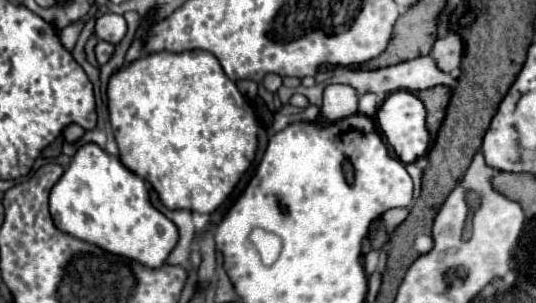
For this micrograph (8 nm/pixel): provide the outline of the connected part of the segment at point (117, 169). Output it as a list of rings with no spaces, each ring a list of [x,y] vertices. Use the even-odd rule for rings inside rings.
[[[84,144],[72,158],[60,182],[52,188],[50,214],[54,218],[56,228],[74,238],[86,240],[110,254],[138,260],[138,264],[142,266],[160,268],[164,266],[166,256],[170,256],[170,252],[174,250],[174,244],[178,242],[178,228],[174,228],[174,222],[170,222],[162,212],[158,212],[148,198],[150,196],[144,186],[144,180],[138,178],[134,172],[130,172],[116,156],[110,156],[96,144]]]

